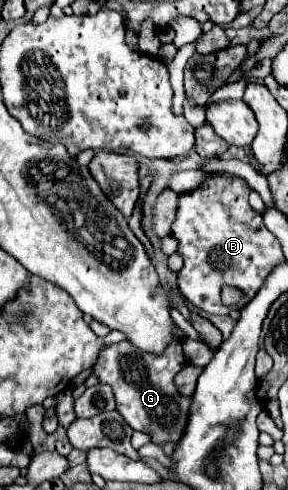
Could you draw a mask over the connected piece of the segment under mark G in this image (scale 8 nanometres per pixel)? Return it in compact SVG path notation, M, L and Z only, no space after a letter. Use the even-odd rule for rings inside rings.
M122 341L116 345L108 345L100 351L100 357L94 365L94 375L100 379L100 383L106 383L112 387L116 397L116 409L124 417L124 421L134 429L150 435L152 443L164 445L164 443L178 443L186 431L188 425L188 413L192 405L192 397L180 395L180 391L174 385L176 373L186 365L186 357L182 353L182 343L172 341L166 347L166 367L158 371L154 367L156 355L150 351L136 349L130 341Z

